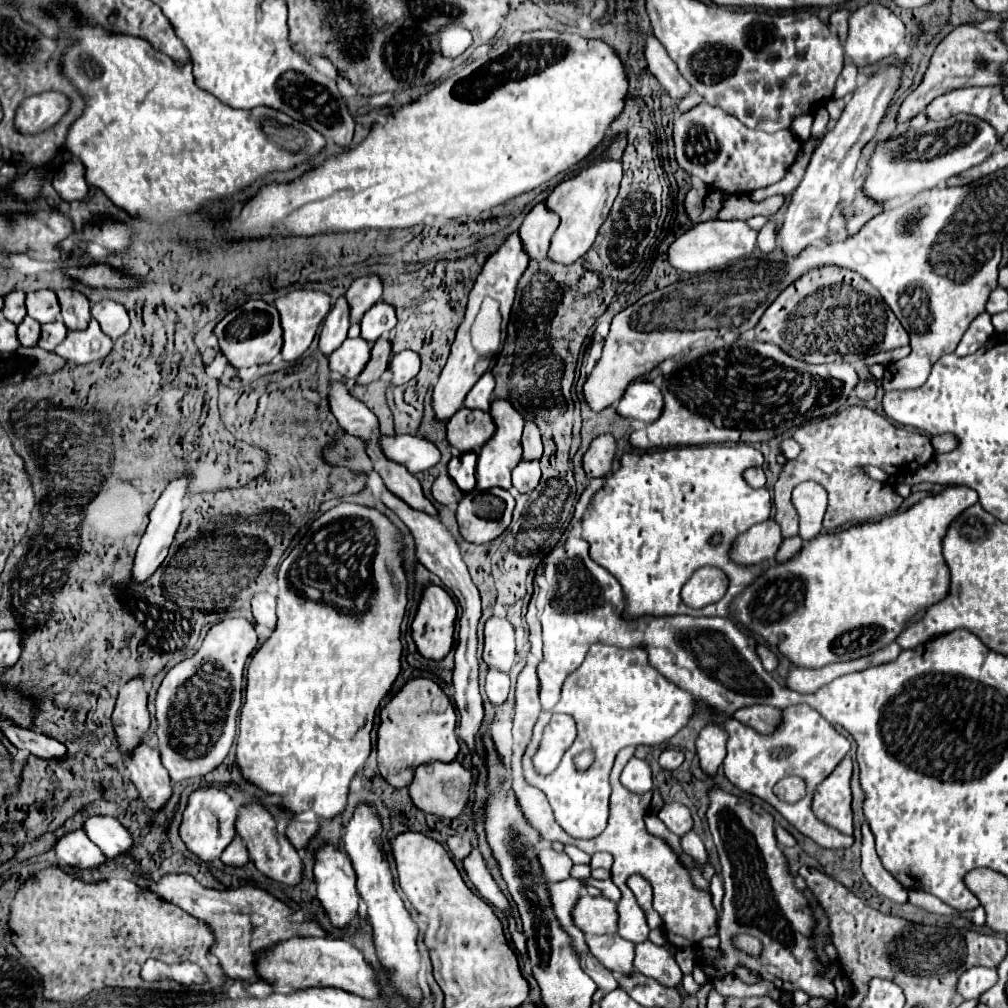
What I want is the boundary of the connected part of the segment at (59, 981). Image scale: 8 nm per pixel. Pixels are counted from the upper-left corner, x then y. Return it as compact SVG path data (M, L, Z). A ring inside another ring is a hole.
M56 866L42 868L20 884L10 906L8 928L16 934L14 946L18 952L28 958L42 976L44 998L52 1002L76 1002L106 986L186 992L180 984L150 984L140 978L140 968L148 958L162 958L168 954L198 962L208 974L210 988L222 988L228 982L222 966L208 962L208 950L214 942L210 926L162 900L154 892L136 886L132 880L90 884ZM126 934L132 936L128 944ZM110 940L118 942L118 946Z

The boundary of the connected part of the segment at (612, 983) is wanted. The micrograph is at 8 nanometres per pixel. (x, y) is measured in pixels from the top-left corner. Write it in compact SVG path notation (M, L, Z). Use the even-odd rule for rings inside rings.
M602 966L598 972L592 972L592 976L594 976L594 982L598 984L598 988L602 988L604 992L610 992L610 990L618 988L618 980L616 980L614 974L608 972L604 966Z

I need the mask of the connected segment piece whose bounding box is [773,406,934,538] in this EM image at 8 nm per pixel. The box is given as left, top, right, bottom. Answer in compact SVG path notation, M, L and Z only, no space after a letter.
M850 406L838 414L810 420L794 432L794 440L802 446L802 452L796 460L784 464L782 474L774 486L774 518L782 526L784 538L798 534L798 512L790 500L790 494L800 482L814 480L828 490L828 512L824 516L824 530L832 532L852 520L860 522L892 514L904 502L904 498L894 490L892 484L876 482L862 474L862 464L878 466L888 474L900 472L900 468L902 472L912 472L914 468L930 462L934 454L930 438L920 434L919 430L901 426L866 406Z

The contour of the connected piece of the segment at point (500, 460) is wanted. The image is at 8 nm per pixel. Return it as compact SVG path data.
M494 400L492 408L490 408L490 414L494 418L496 432L494 432L494 436L478 452L478 466L476 466L478 488L488 490L488 488L500 486L504 490L510 490L512 488L510 474L512 474L514 466L518 466L518 462L522 460L520 436L522 436L522 428L524 428L524 418L520 414L516 414L516 410L510 408L510 404L506 400Z

